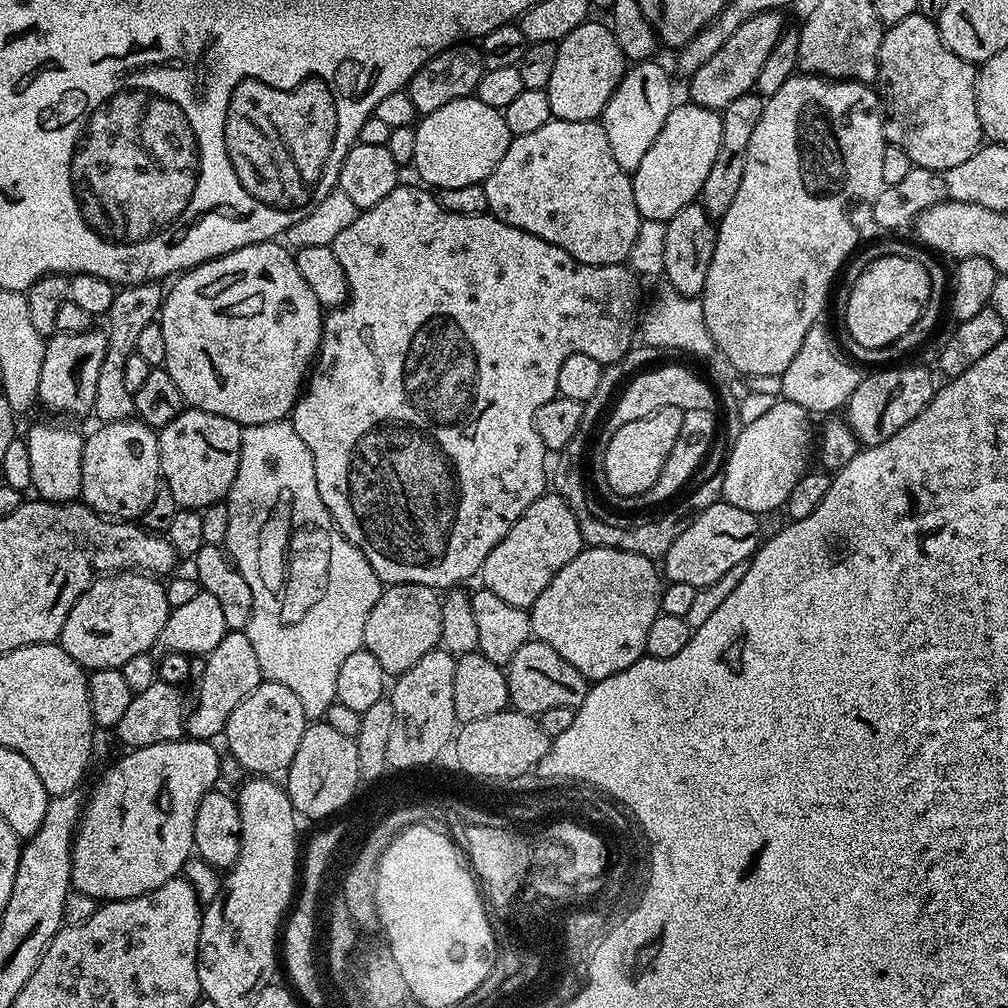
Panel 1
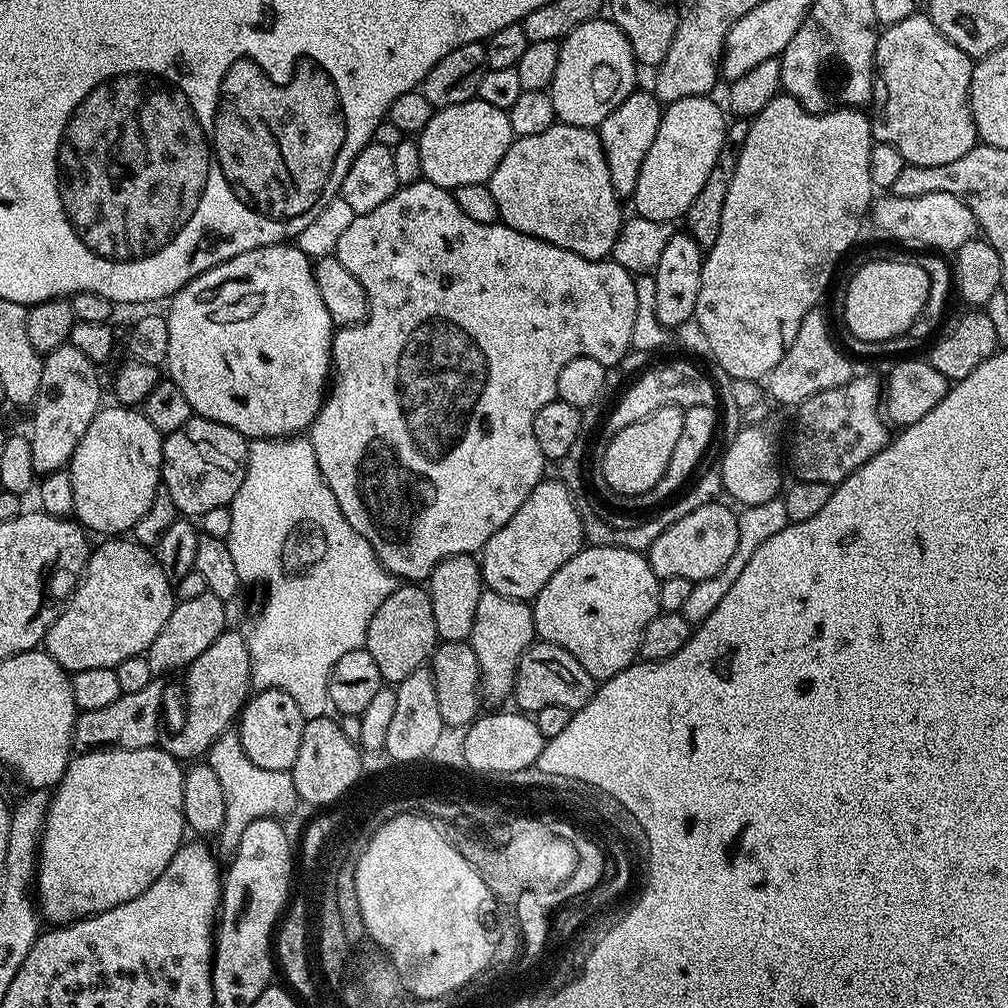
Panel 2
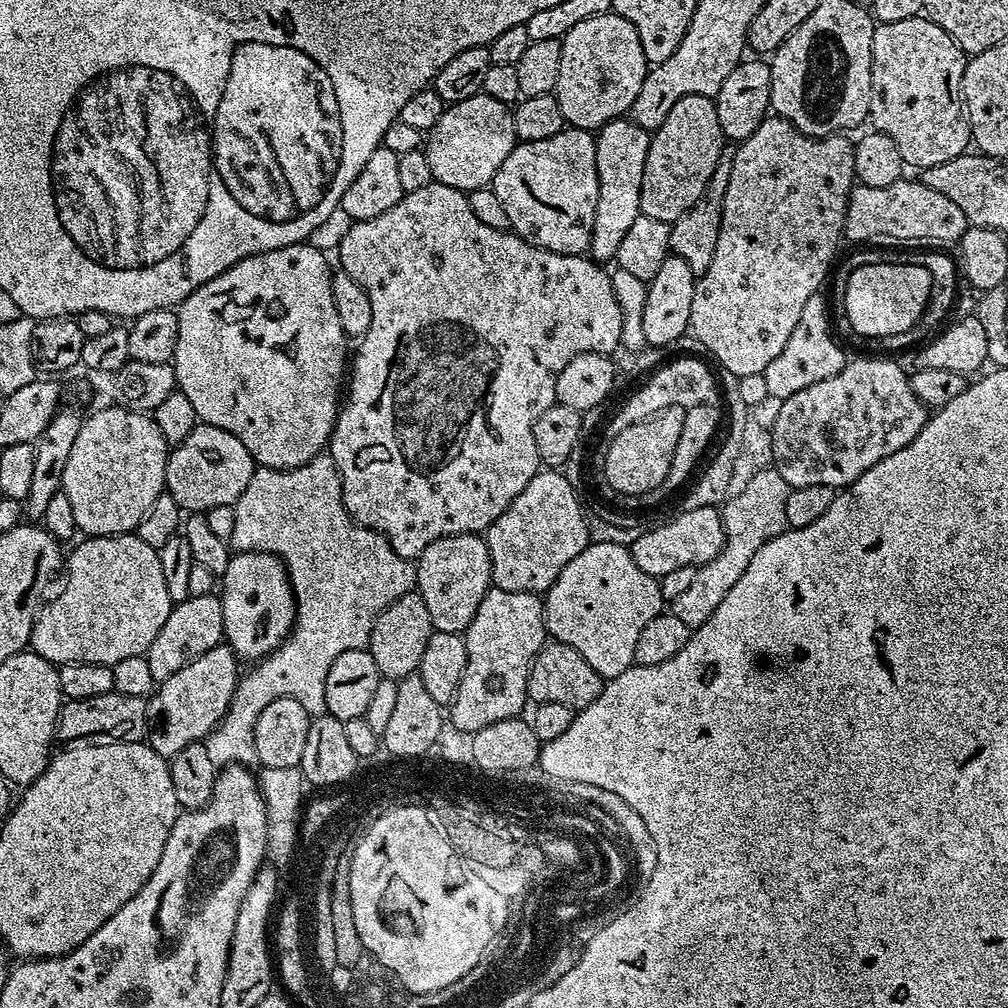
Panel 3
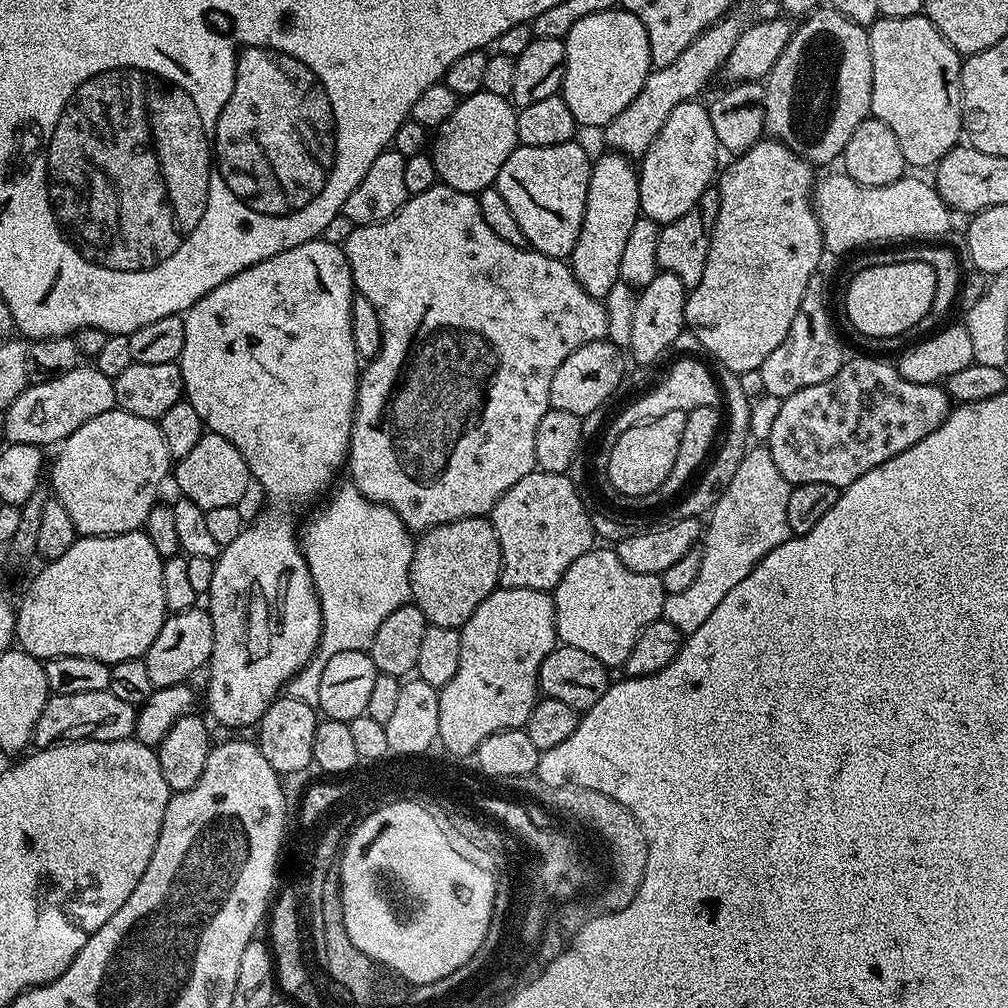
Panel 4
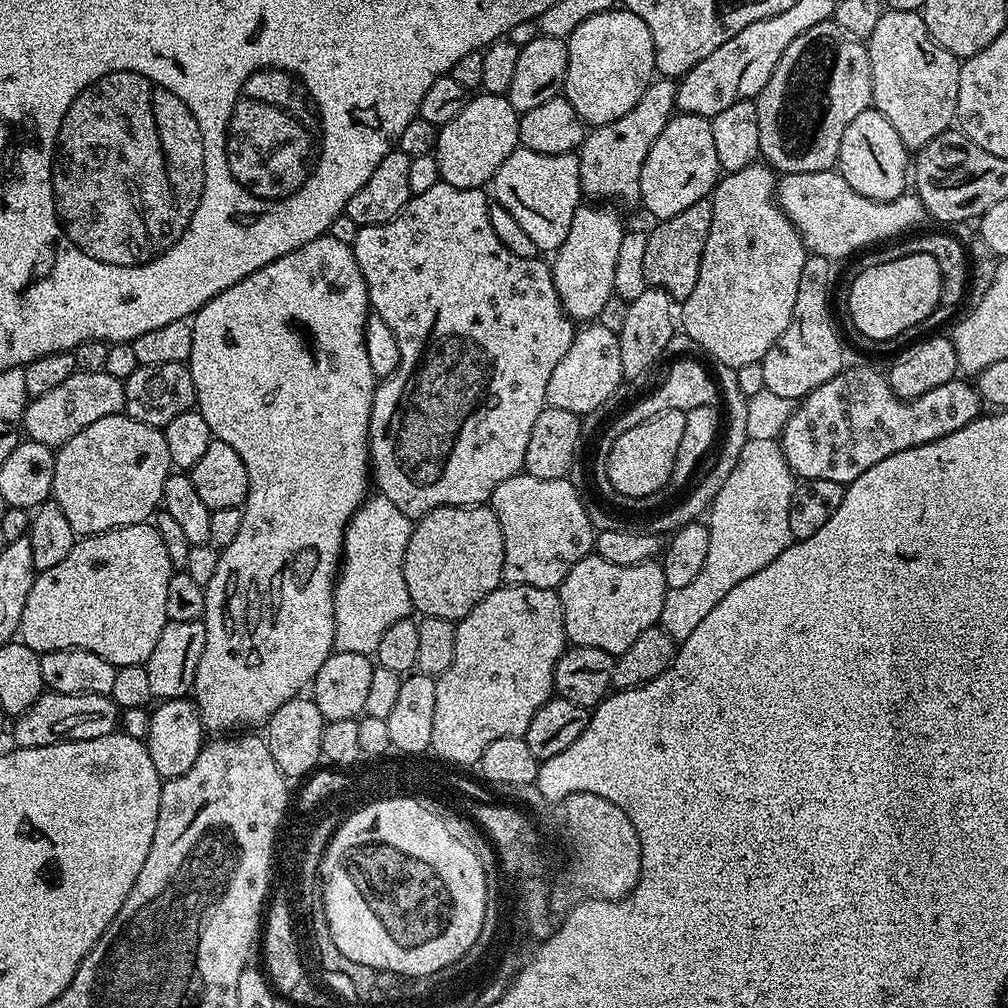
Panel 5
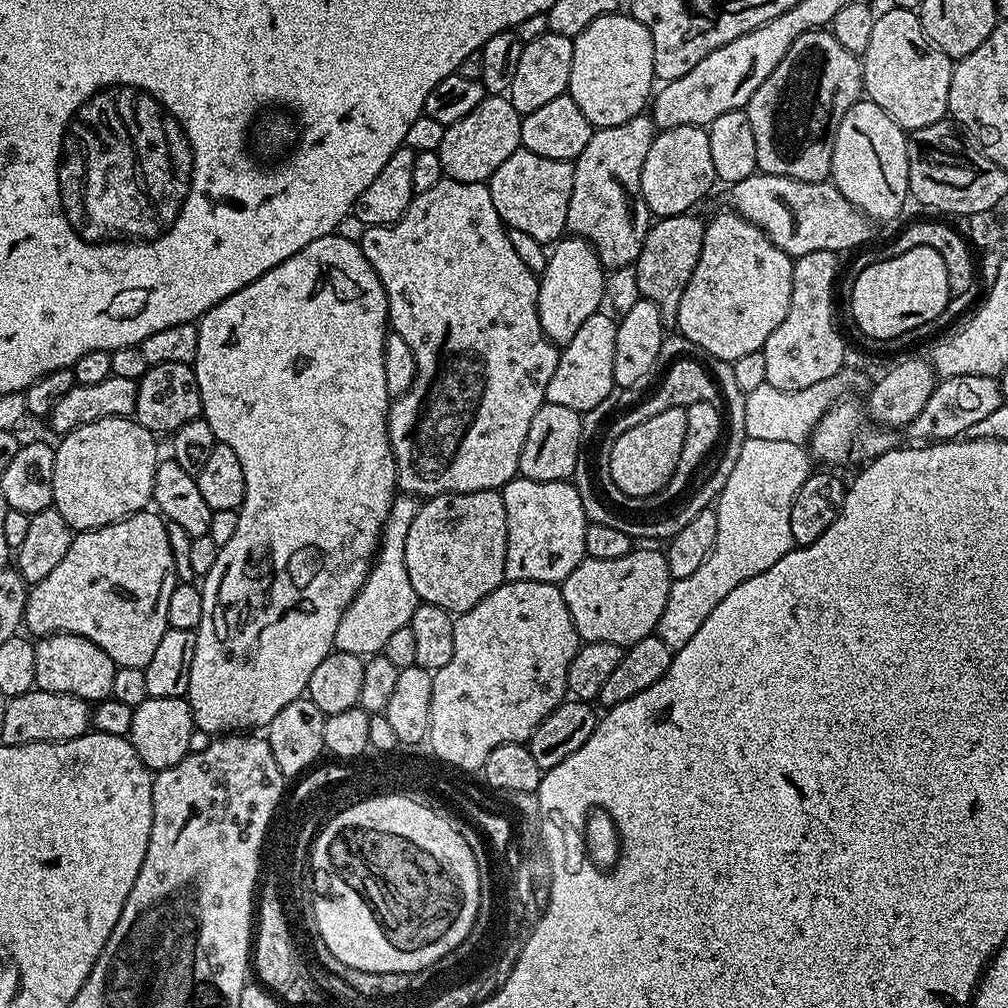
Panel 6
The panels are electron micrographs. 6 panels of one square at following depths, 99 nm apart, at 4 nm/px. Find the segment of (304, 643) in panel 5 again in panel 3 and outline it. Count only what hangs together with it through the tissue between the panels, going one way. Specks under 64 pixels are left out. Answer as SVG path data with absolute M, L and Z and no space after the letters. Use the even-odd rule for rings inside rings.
M310 242L291 244L278 250L254 254L230 266L222 274L210 278L210 282L198 286L198 290L191 292L180 303L176 312L178 346L174 350L170 363L176 370L177 389L182 394L186 394L186 398L190 398L197 421L218 426L234 434L234 438L238 438L238 442L242 442L242 446L250 450L252 459L262 468L297 468L303 464L309 464L312 459L325 451L328 441L332 439L332 428L336 425L336 414L342 403L342 385L346 380L346 361L350 356L350 348L348 352L350 340L344 335L342 322L338 322L338 310L334 310L332 293L334 268L333 265L328 265L328 259L325 253L319 252ZM236 552L229 559L224 575L219 577L218 595L222 606L224 640L232 647L237 661L263 660L292 633L292 625L296 622L296 595L288 580L288 570L279 556L272 556L269 552Z

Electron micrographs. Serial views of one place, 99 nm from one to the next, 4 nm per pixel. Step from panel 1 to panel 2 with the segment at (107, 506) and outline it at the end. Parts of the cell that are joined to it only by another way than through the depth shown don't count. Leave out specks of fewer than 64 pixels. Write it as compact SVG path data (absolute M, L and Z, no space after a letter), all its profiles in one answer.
M123 406L101 407L96 413L94 422L90 422L90 430L82 434L82 442L72 455L70 475L74 486L74 506L72 512L75 519L89 533L105 532L108 538L117 534L131 533L132 527L150 510L150 502L154 502L154 494L161 487L160 463L162 462L162 433L154 430L150 422L146 422L143 411Z

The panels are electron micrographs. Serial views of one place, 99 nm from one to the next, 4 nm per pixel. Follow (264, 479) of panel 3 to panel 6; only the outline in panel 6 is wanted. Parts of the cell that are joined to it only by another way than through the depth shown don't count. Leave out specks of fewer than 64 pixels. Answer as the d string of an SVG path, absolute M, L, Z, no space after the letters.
M400 494L392 501L392 509L380 533L380 546L372 561L372 568L364 580L350 606L338 622L335 651L354 654L361 658L383 653L386 642L397 630L409 627L417 606L414 586L410 586L410 574L406 574L406 534L410 534L410 525L416 517L417 497Z

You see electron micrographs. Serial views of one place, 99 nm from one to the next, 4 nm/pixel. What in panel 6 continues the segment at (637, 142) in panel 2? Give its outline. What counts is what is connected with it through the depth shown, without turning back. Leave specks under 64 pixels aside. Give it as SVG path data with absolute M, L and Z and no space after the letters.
M571 234L555 241L548 252L544 271L539 273L538 322L544 335L557 346L563 346L578 334L578 326L590 318L590 314L601 311L605 303L604 282L606 269L598 258L592 243Z

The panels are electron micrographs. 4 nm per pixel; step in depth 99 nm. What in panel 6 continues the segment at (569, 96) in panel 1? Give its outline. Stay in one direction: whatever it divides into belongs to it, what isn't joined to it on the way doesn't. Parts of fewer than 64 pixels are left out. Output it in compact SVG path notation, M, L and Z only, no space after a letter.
M630 14L620 15L603 16L590 22L590 26L586 26L586 30L582 30L582 34L578 34L572 42L576 64L570 66L567 95L578 102L578 110L586 114L593 129L622 126L622 122L630 122L630 118L641 115L649 107L654 92L654 46L650 42L650 30L646 30L646 26Z

